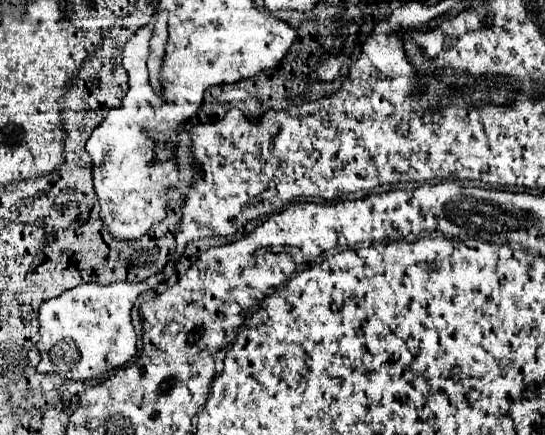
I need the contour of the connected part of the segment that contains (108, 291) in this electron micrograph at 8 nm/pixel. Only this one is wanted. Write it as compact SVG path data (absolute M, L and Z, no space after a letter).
M86 283L78 285L74 289L64 291L60 297L54 297L46 301L40 307L40 355L42 361L38 365L40 373L56 373L64 379L76 379L76 381L90 381L94 377L100 377L116 367L122 367L136 355L136 333L130 323L130 311L134 307L136 295L154 289L156 285L144 285L144 283L114 283L114 285L98 285L98 283Z

